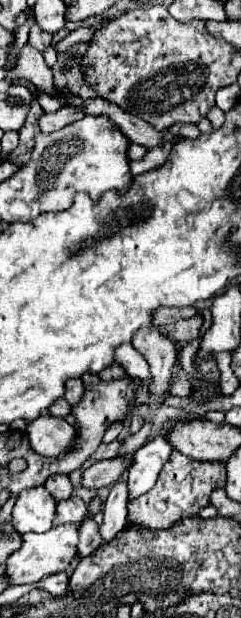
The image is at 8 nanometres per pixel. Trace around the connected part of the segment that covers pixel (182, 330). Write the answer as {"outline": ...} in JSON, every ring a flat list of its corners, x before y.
{"outline":[[192,317,186,321,176,321,172,325,162,325,160,333,164,333,164,337,168,337,176,345,176,351,180,355,182,349,200,335,200,327,202,327,202,317]]}

